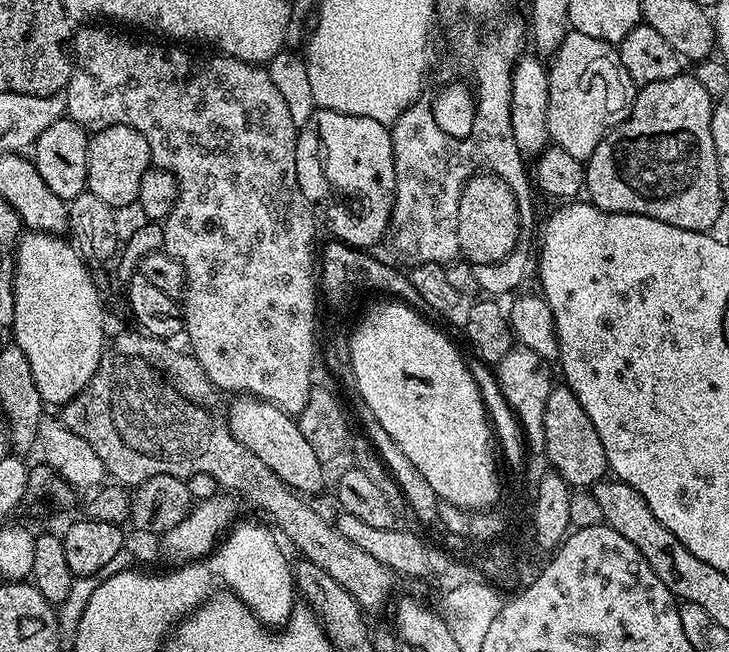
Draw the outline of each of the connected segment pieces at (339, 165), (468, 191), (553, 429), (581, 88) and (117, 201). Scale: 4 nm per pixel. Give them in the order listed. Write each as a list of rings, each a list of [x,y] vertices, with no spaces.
[[[320,108],[299,129],[296,138],[296,169],[302,194],[318,213],[319,219],[328,223],[331,235],[354,248],[375,249],[380,239],[385,239],[392,222],[392,207],[396,197],[396,171],[394,153],[389,147],[386,126],[374,118],[362,118]]]
[[[477,173],[469,177],[460,192],[458,214],[456,215],[456,240],[459,255],[469,264],[497,264],[517,244],[520,229],[520,215],[513,190],[492,173]]]
[[[553,386],[546,398],[544,414],[544,429],[546,430],[546,446],[544,455],[551,471],[566,481],[576,490],[588,490],[592,485],[599,484],[609,471],[606,462],[606,450],[602,450],[602,438],[594,430],[594,424],[584,410],[578,398],[567,386]]]
[[[569,31],[558,46],[556,53],[550,57],[548,69],[548,86],[550,88],[550,106],[546,110],[548,138],[555,147],[566,150],[566,154],[574,154],[574,158],[588,161],[594,154],[598,142],[610,134],[628,117],[628,111],[636,100],[638,85],[626,74],[626,66],[622,66],[619,51],[613,45],[602,42],[598,38],[590,38],[590,34]]]
[[[119,124],[91,133],[88,138],[87,191],[98,194],[102,202],[117,210],[123,210],[127,204],[135,205],[139,198],[142,176],[151,164],[150,146],[138,130]]]

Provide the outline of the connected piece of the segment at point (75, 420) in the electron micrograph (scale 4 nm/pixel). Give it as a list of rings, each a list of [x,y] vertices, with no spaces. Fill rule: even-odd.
[[[135,331],[120,332],[113,340],[111,337],[107,341],[94,378],[90,378],[87,386],[62,408],[64,424],[74,434],[86,438],[90,446],[94,446],[94,454],[102,458],[105,473],[113,481],[125,486],[137,486],[158,474],[183,478],[209,476],[212,480],[218,480],[224,487],[221,489],[241,497],[244,495],[254,507],[261,508],[269,516],[267,519],[281,533],[284,531],[288,535],[289,542],[300,551],[299,555],[314,562],[314,566],[322,566],[322,570],[326,570],[326,574],[330,574],[330,578],[334,578],[338,586],[345,588],[365,613],[371,614],[386,607],[388,599],[390,604],[393,599],[392,587],[398,581],[397,573],[378,562],[378,558],[370,558],[370,554],[366,554],[366,550],[359,546],[354,546],[354,542],[346,542],[346,538],[342,538],[331,519],[327,520],[322,513],[315,512],[304,501],[307,499],[303,495],[284,484],[266,466],[266,462],[262,462],[262,458],[250,454],[250,450],[246,450],[246,446],[242,446],[242,442],[234,438],[227,415],[223,411],[215,412],[212,409],[219,406],[221,393],[191,351],[179,352],[178,349],[171,348],[173,345],[167,340],[158,340],[143,331]]]

